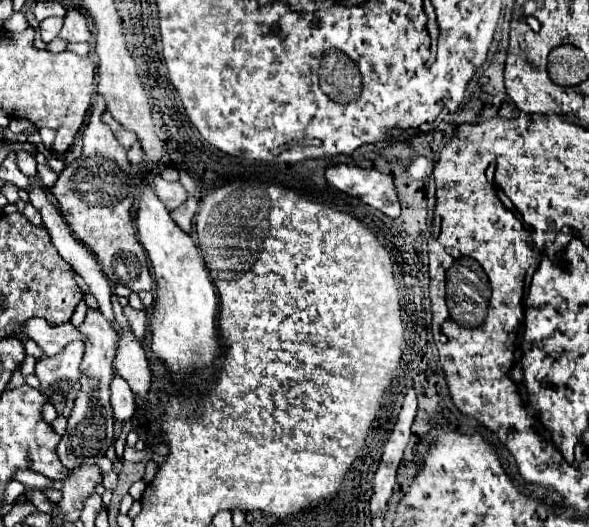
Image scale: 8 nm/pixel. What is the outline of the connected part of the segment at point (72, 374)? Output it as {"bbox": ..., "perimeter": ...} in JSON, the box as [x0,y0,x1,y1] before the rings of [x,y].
{"bbox":[37,342,85,404],"perimeter":[[[71,342],[67,344],[57,356],[53,358],[41,358],[37,362],[37,378],[41,382],[39,392],[51,402],[51,404],[73,404],[77,398],[77,392],[81,388],[81,358],[85,352],[83,342]]]}

